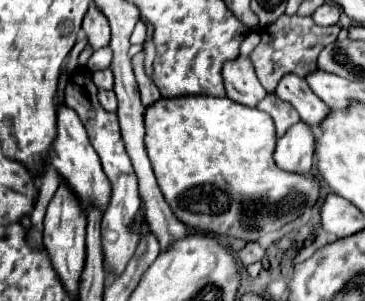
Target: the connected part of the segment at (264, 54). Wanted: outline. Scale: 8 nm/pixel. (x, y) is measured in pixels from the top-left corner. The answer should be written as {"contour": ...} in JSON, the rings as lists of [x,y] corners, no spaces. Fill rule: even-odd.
{"contour":[[[281,16],[271,26],[265,26],[261,30],[259,46],[249,56],[253,60],[255,72],[257,72],[257,76],[261,80],[261,86],[267,92],[273,92],[277,82],[285,74],[293,72],[297,76],[305,76],[311,70],[315,70],[319,52],[325,48],[325,44],[331,44],[331,42],[337,40],[339,30],[341,28],[337,24],[335,26],[319,26],[311,18],[301,18],[301,16]]]}

